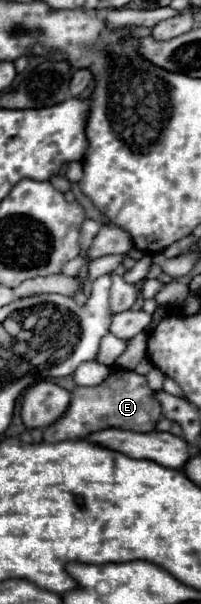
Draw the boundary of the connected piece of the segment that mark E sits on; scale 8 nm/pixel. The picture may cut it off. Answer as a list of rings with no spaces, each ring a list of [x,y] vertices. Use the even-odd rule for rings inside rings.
[[[112,367],[108,379],[104,379],[100,385],[76,387],[72,391],[72,399],[66,413],[44,429],[44,441],[58,443],[68,439],[82,439],[94,431],[108,429],[108,427],[150,433],[156,429],[156,423],[162,419],[162,407],[154,395],[156,393],[148,387],[146,377],[134,371]]]

